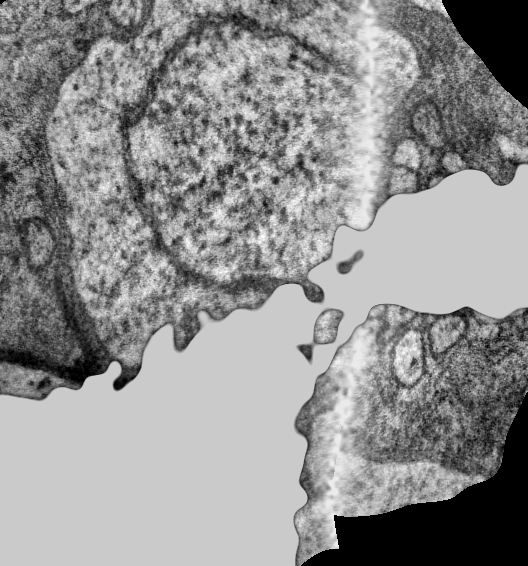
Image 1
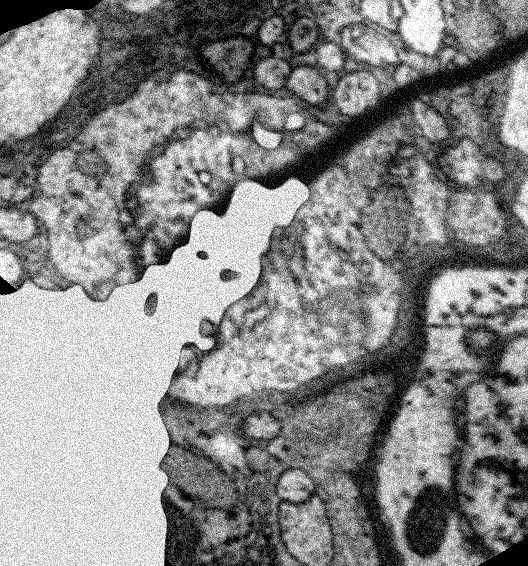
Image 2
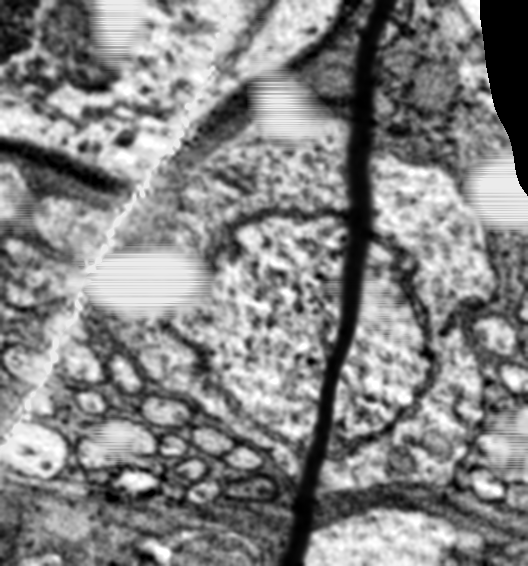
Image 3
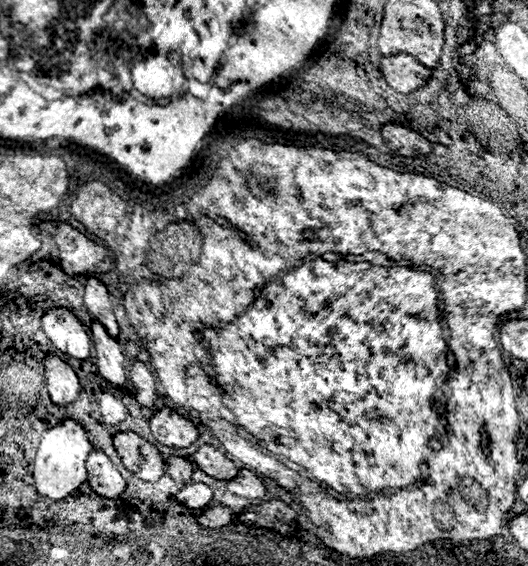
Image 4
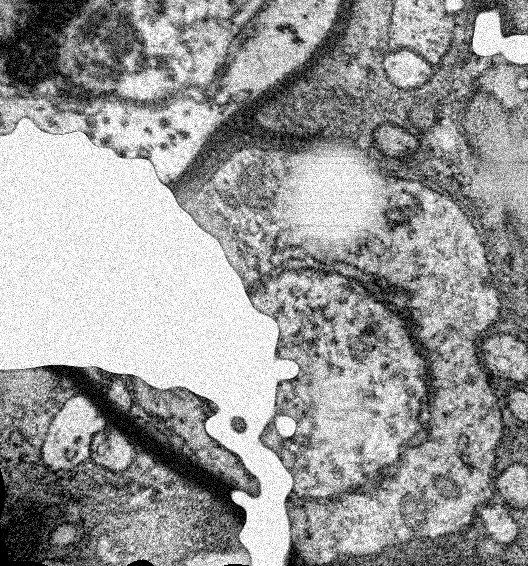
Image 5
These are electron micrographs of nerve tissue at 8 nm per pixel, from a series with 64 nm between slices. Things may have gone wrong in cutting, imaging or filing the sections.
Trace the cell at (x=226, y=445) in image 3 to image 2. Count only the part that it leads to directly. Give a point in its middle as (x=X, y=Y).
(x=309, y=84)

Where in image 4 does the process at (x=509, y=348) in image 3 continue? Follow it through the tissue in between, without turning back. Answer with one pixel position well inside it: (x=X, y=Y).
(x=524, y=339)

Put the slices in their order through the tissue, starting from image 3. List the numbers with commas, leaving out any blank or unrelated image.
3, 1, 4, 5, 2

